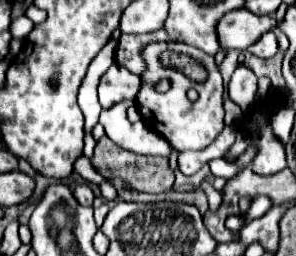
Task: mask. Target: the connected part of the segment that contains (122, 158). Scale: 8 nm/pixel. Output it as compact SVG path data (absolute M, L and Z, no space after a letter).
M108 136L96 144L92 166L108 180L120 178L138 192L168 192L174 186L174 176L166 164L138 164L138 156L116 146Z

